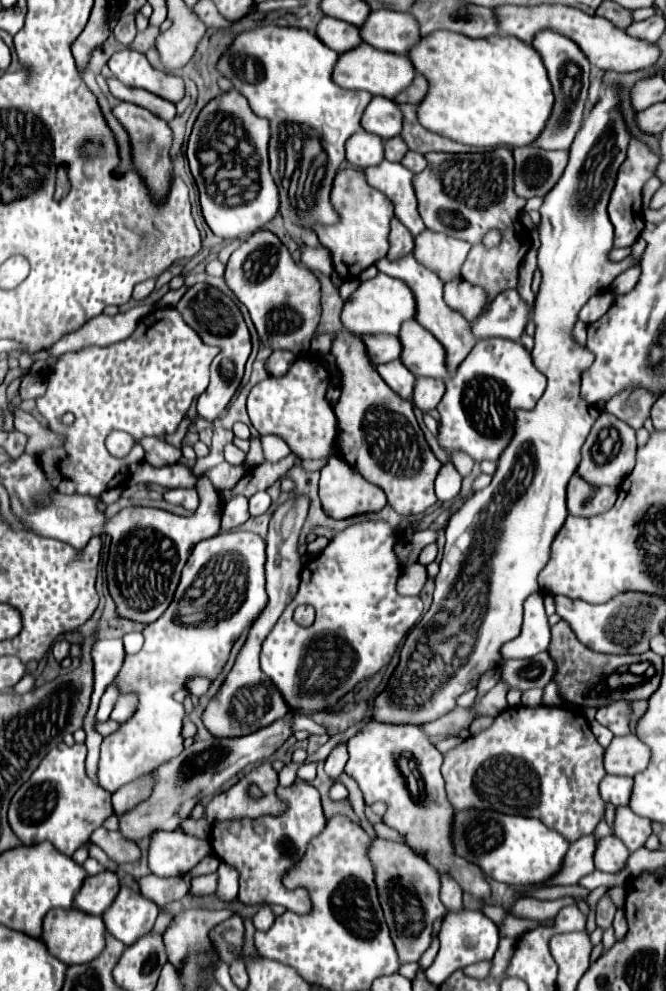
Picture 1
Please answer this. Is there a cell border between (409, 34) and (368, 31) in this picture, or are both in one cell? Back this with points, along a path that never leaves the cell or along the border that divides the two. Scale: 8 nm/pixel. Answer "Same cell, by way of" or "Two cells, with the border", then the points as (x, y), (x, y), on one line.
Same cell, by way of (405, 40)

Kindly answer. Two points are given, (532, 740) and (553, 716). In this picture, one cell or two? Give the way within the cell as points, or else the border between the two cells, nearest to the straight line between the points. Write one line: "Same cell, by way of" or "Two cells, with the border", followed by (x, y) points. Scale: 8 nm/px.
Same cell, by way of (532, 730)

